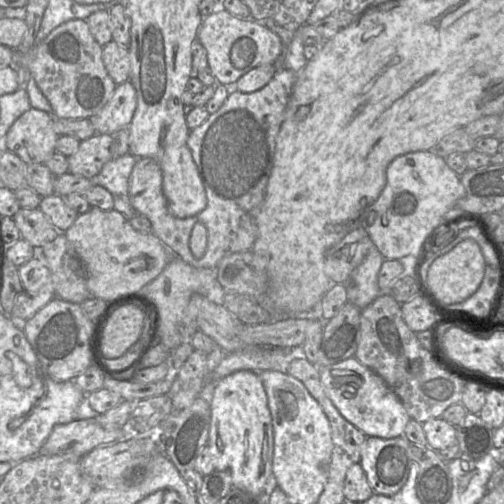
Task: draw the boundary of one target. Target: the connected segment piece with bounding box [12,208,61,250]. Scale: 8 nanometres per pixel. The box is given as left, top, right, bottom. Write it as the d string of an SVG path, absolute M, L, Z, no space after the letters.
M21 208L12 219L21 233L21 238L38 250L61 233L38 208Z

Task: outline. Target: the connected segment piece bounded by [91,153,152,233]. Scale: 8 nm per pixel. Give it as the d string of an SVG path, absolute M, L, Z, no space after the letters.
M128 153L114 160L111 160L102 167L99 174L91 178L91 181L93 185L102 186L111 193L114 200L113 209L119 211L127 219L129 219L131 226L135 230L142 233L152 233L151 222L145 216L137 214L137 212L132 207L129 199L128 181L137 159L138 159L137 157Z

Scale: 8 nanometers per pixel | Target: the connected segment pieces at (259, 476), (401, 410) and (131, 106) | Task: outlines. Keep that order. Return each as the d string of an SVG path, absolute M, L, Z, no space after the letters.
M239 370L215 383L208 445L215 457L215 471L229 471L234 487L258 496L274 484L272 417L267 394L257 372Z
M354 356L318 368L326 395L347 421L367 437L390 439L403 436L411 418L397 395L377 373Z
M128 80L118 84L107 104L89 119L97 134L109 134L124 127L129 127L136 106L136 90Z

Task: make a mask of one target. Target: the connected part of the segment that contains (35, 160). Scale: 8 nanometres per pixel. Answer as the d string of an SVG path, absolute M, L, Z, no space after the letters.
M31 107L12 124L1 145L27 164L44 164L56 152L55 145L59 135L54 130L54 120L53 114Z

